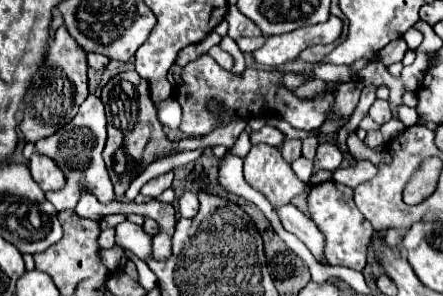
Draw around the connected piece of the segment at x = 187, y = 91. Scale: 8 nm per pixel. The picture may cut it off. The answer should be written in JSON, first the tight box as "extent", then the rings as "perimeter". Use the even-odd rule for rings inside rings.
{"extent":[174,55,340,137],"perimeter":[[[202,55],[200,59],[196,59],[184,67],[184,75],[182,75],[184,83],[174,89],[174,97],[178,99],[178,103],[184,109],[184,121],[180,125],[180,131],[188,137],[204,137],[210,131],[214,131],[216,127],[226,127],[234,117],[248,121],[258,115],[260,117],[276,115],[280,119],[286,119],[292,127],[304,129],[304,131],[320,127],[334,107],[336,89],[340,87],[340,81],[326,83],[326,91],[312,99],[300,99],[294,95],[292,89],[282,85],[282,77],[284,77],[284,73],[280,73],[278,67],[274,67],[270,71],[246,67],[244,73],[236,75],[236,73],[220,69],[220,65],[210,55]],[[210,101],[218,101],[222,105],[220,115],[212,113],[208,109]]]}

